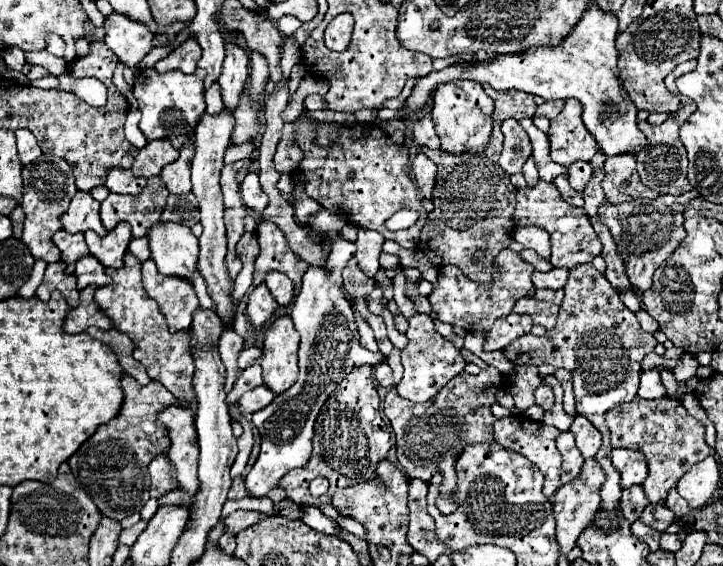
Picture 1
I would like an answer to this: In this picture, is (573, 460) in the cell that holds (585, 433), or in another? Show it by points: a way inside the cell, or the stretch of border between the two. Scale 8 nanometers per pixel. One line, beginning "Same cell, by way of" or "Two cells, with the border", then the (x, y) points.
Two cells, with the border (570, 430), (575, 435), (576, 445), (578, 446), (578, 449), (580, 450), (580, 453), (582, 454), (582, 457), (585, 460)

